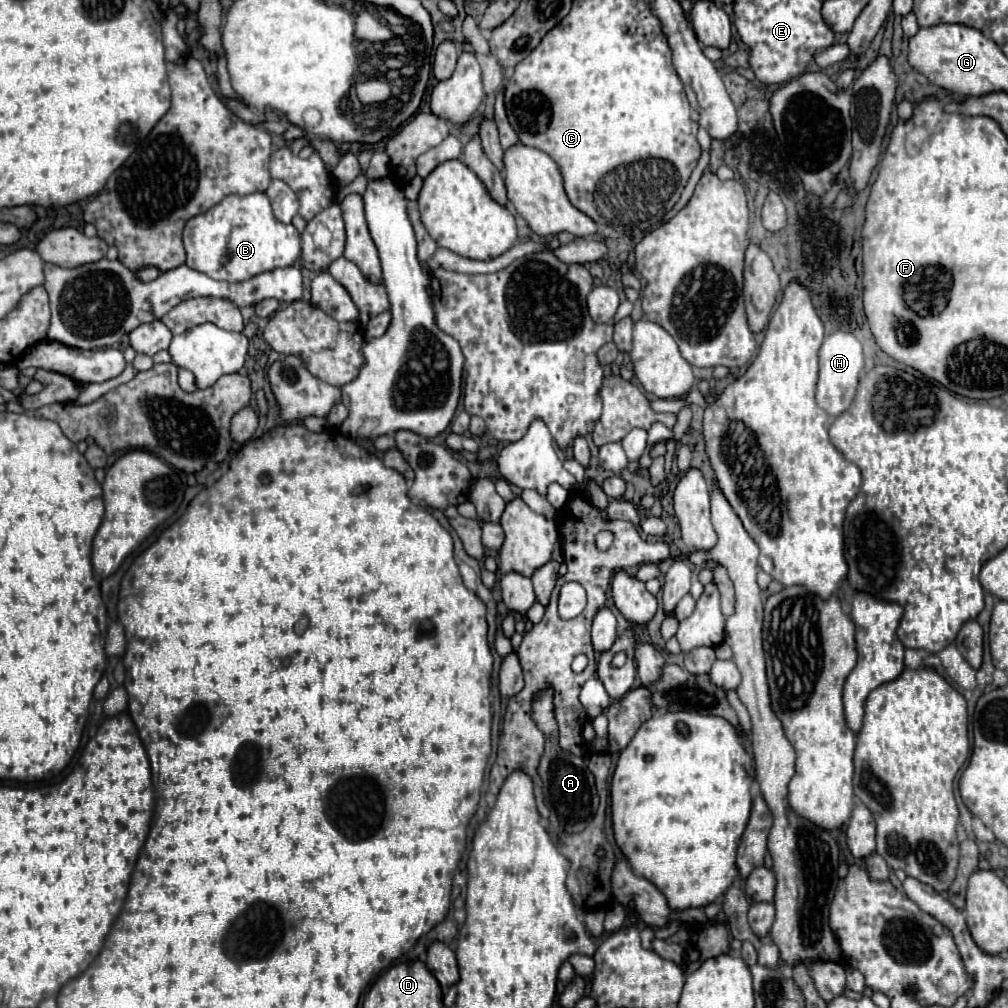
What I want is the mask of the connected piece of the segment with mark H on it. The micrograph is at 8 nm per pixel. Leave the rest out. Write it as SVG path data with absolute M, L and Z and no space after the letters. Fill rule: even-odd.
M835 331L823 339L823 345L819 347L819 379L817 379L817 405L827 411L829 415L843 413L857 391L859 375L863 371L863 349L861 343L855 339L855 335L847 331Z

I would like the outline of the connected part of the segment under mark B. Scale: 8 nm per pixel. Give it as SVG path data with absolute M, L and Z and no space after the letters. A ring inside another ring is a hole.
M253 193L247 197L227 195L207 213L187 221L183 243L187 251L187 265L191 269L227 283L245 281L277 267L289 267L301 253L297 229L273 217L271 203L265 193Z

